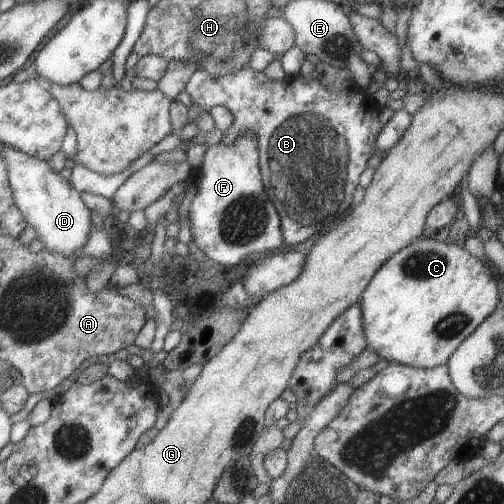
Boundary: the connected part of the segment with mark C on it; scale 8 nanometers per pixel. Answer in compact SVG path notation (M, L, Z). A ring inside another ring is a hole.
M429 233L423 237L414 240L411 244L400 248L394 252L380 267L375 271L367 286L363 289L359 298L359 308L361 315L361 322L363 327L363 336L365 348L373 350L379 358L383 358L387 362L399 363L413 368L430 369L437 365L442 365L447 362L451 353L461 344L461 341L478 327L478 324L489 314L494 311L494 308L501 302L501 294L499 292L500 286L498 276L493 274L492 267L484 261L479 261L476 257L471 255L468 251L461 247L461 244L455 241L442 243L431 239Z

